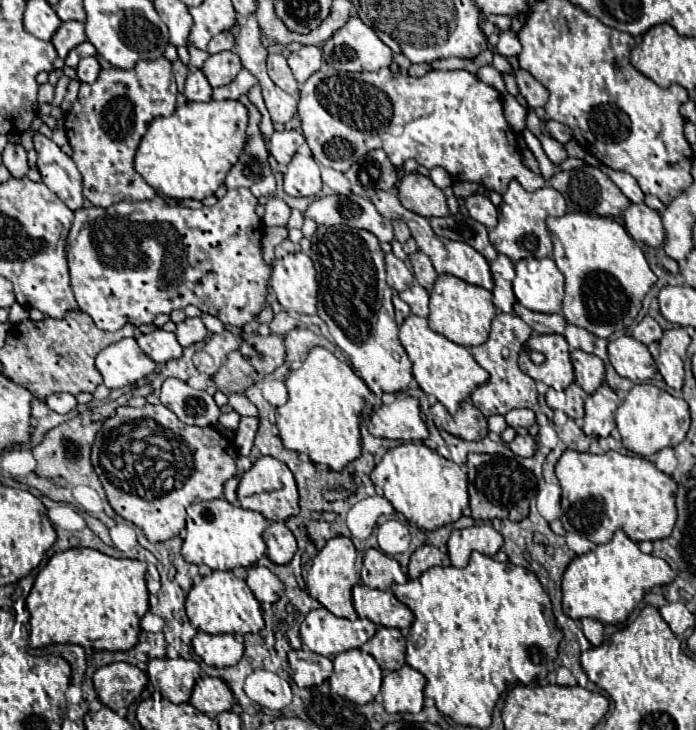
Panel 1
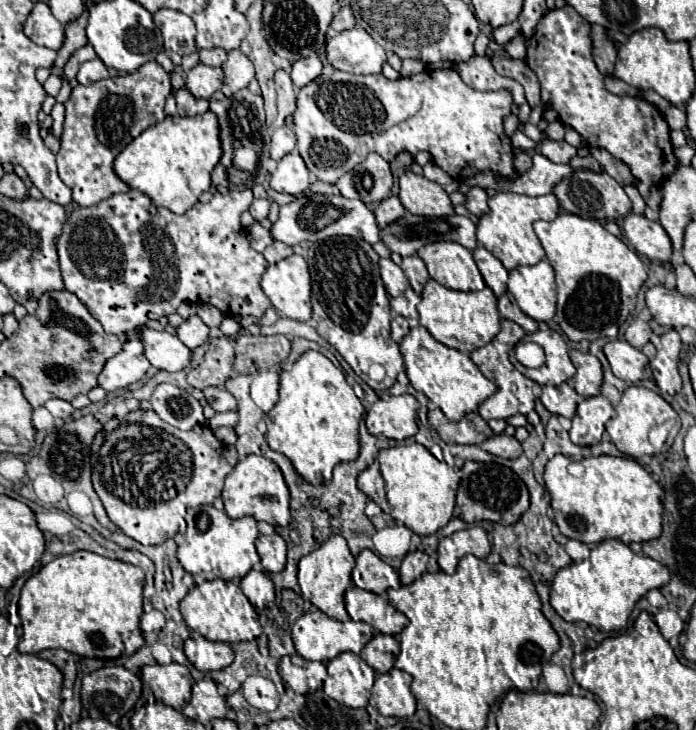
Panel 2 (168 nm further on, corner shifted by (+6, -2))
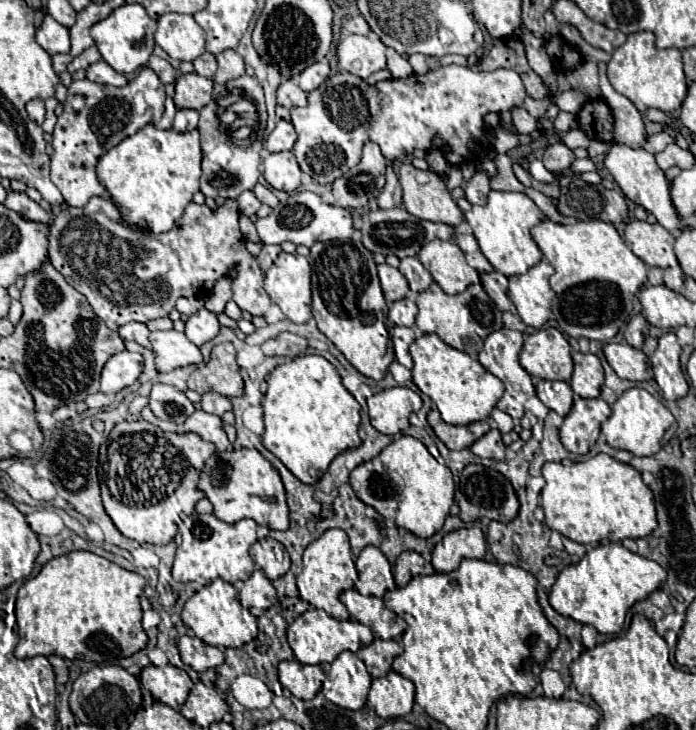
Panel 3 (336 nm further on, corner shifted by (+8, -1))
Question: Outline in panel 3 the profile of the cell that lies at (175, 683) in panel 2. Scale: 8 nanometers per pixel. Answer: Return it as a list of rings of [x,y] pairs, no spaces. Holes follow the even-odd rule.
[[[148,665],[142,669],[139,681],[164,705],[170,705],[174,711],[180,711],[190,689],[192,689],[192,679],[188,673],[180,667],[166,665],[166,667],[156,667]]]

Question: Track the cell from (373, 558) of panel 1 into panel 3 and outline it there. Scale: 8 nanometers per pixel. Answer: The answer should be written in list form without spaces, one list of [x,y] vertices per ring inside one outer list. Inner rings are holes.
[[[366,547],[355,562],[358,580],[355,589],[362,595],[382,597],[386,591],[395,589],[392,566],[376,547]]]

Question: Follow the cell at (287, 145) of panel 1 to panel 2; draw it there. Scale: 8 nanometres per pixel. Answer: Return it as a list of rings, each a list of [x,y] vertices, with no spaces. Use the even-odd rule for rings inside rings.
[[[282,126],[274,132],[272,136],[272,146],[270,146],[270,156],[274,160],[280,160],[282,156],[286,156],[288,152],[292,152],[296,148],[296,136],[288,126]]]

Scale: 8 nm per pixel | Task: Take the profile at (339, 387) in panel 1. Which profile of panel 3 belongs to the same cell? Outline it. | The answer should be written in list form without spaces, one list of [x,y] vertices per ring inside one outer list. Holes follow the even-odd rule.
[[[302,355],[294,357],[292,361],[278,365],[270,375],[268,375],[268,391],[262,399],[264,407],[264,423],[266,431],[262,435],[264,447],[274,453],[302,483],[316,483],[328,469],[330,461],[340,455],[346,449],[360,447],[362,439],[358,435],[358,425],[360,425],[361,407],[354,395],[342,385],[342,379],[336,371],[336,367],[326,361],[322,355]]]

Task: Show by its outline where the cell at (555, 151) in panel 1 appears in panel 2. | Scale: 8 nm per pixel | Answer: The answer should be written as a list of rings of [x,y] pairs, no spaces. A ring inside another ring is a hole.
[[[542,140],[540,142],[540,154],[544,154],[548,160],[552,162],[562,162],[562,164],[568,164],[574,156],[576,156],[576,148],[570,146],[568,142],[556,142],[556,140]]]

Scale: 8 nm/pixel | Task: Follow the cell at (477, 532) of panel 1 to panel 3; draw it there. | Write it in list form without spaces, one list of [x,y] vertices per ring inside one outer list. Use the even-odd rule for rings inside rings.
[[[464,527],[450,531],[444,535],[440,543],[436,543],[432,551],[432,565],[438,573],[454,571],[462,559],[474,557],[484,559],[486,539],[480,527]]]

